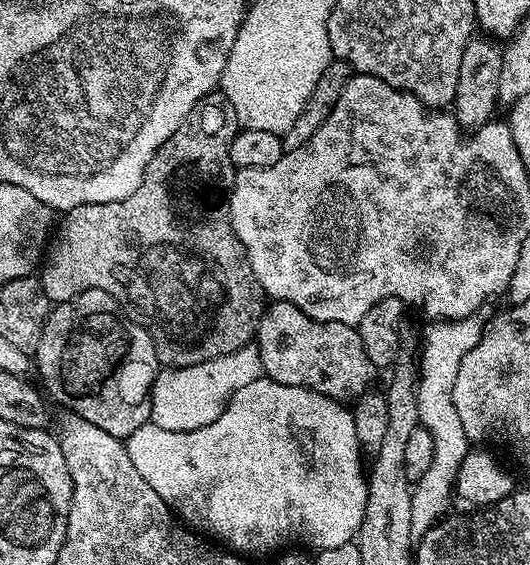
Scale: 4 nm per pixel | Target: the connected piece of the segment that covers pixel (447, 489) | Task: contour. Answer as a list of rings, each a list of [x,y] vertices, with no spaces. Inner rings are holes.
[[[473,313],[463,319],[433,322],[429,326],[432,328],[424,335],[425,343],[422,343],[418,351],[418,417],[420,426],[426,428],[430,437],[434,437],[434,461],[430,461],[430,469],[426,469],[412,493],[412,533],[416,537],[432,530],[437,520],[445,514],[443,511],[447,509],[448,502],[454,499],[456,474],[470,450],[470,441],[462,429],[458,409],[454,409],[452,390],[454,377],[458,377],[458,365],[462,365],[462,357],[466,357],[466,353],[470,353],[470,349],[478,345],[484,332],[486,323],[480,317]]]

